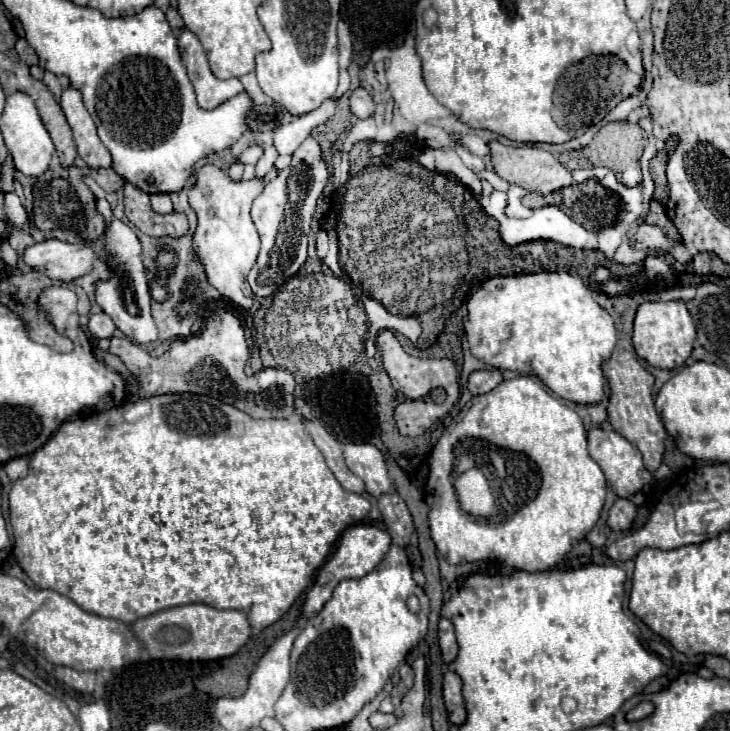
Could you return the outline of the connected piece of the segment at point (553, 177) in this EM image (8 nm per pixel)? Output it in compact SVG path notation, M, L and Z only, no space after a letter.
M492 141L490 149L492 149L494 171L504 181L516 183L530 193L552 193L552 191L574 185L572 173L550 151L544 151L544 149L538 149L538 147L532 147L532 145L528 145L528 147L506 147L498 141Z

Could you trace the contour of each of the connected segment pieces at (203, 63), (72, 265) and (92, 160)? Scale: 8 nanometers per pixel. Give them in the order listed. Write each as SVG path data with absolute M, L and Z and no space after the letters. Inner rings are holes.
M184 29L182 35L178 37L178 49L182 55L182 61L188 69L188 77L196 89L198 95L198 105L202 109L214 109L216 105L228 101L230 97L238 95L244 91L240 79L218 79L212 75L208 67L206 53L198 41L198 37Z
M48 239L34 243L24 249L24 263L38 273L58 279L74 281L92 269L96 253L86 243L64 243L58 239Z
M68 87L62 93L60 105L62 105L66 121L72 129L72 135L74 135L74 141L78 147L78 155L84 159L84 163L90 169L109 168L112 165L110 153L96 135L96 125L82 103L82 95L76 89Z

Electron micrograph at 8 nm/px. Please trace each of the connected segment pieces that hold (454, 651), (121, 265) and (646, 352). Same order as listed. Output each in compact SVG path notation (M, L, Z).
M440 619L438 625L438 643L440 643L440 651L442 651L442 659L444 663L452 663L458 655L458 645L456 645L456 637L454 637L454 625L448 619Z
M96 199L96 209L106 221L106 233L104 233L104 249L108 251L108 267L112 269L112 275L106 281L96 281L96 303L100 309L112 317L114 325L134 339L136 343L150 343L158 339L158 331L154 325L154 319L150 315L150 291L148 291L148 277L142 263L142 247L126 223L114 217L110 205L106 199Z
M648 301L642 303L634 319L632 345L640 359L658 369L678 369L686 363L696 341L696 327L684 301Z

